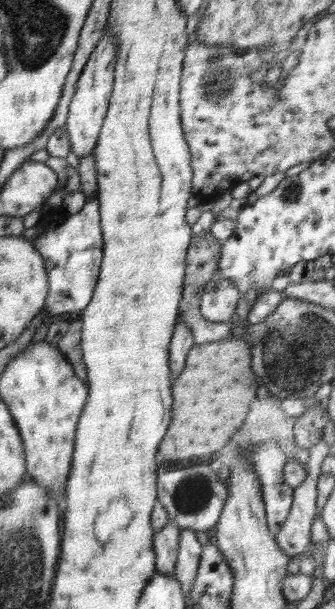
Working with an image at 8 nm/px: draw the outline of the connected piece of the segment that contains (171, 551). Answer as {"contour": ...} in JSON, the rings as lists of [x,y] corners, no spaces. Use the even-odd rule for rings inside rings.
{"contour":[[[168,522],[160,531],[154,533],[155,570],[165,576],[174,576],[179,552],[180,530],[183,528],[176,523]]]}

